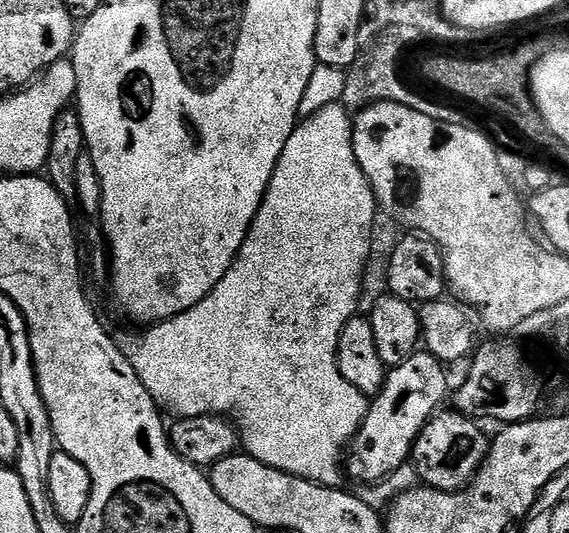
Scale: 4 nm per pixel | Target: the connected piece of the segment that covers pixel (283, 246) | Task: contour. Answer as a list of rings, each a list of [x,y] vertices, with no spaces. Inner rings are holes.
[[[340,103],[322,107],[320,111],[303,118],[290,135],[290,139],[286,139],[286,147],[282,147],[282,155],[268,184],[264,201],[258,207],[258,215],[252,221],[250,231],[240,248],[240,254],[234,259],[230,271],[222,275],[218,287],[214,287],[214,291],[206,295],[202,303],[190,307],[190,311],[182,311],[176,317],[155,322],[151,327],[145,328],[148,330],[141,337],[135,337],[132,333],[124,333],[118,337],[120,352],[126,355],[138,379],[142,379],[146,391],[150,391],[161,410],[169,409],[170,412],[176,413],[172,415],[177,418],[207,413],[227,415],[236,426],[240,434],[240,445],[248,456],[278,471],[286,471],[295,477],[333,487],[341,484],[340,473],[342,477],[342,458],[345,456],[346,446],[359,431],[370,404],[369,398],[365,397],[362,391],[358,391],[358,387],[353,387],[351,383],[346,383],[346,379],[342,379],[342,371],[338,371],[336,358],[342,327],[346,327],[349,319],[357,316],[359,310],[356,308],[360,305],[360,284],[364,281],[364,268],[368,265],[368,256],[372,253],[372,228],[376,225],[376,213],[378,214],[374,191],[362,167],[358,167],[358,159],[354,155],[352,123],[353,118],[349,111]]]

